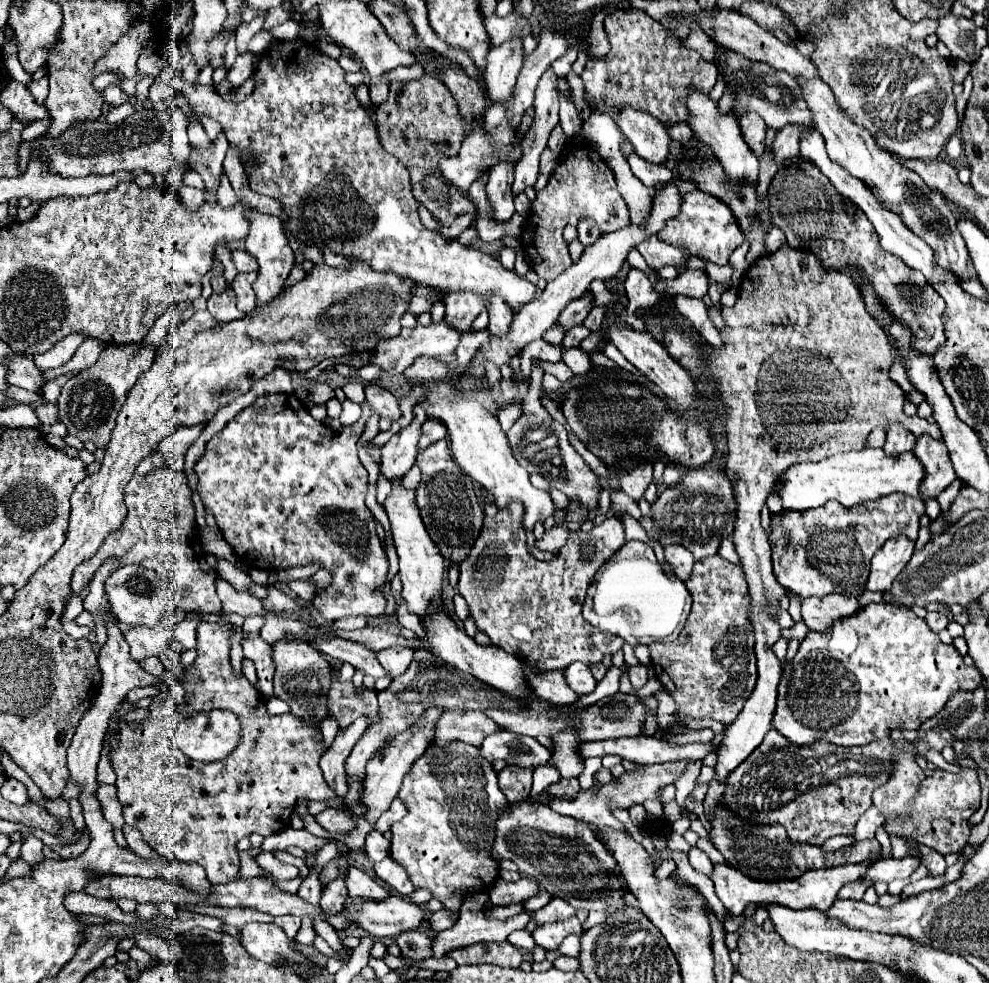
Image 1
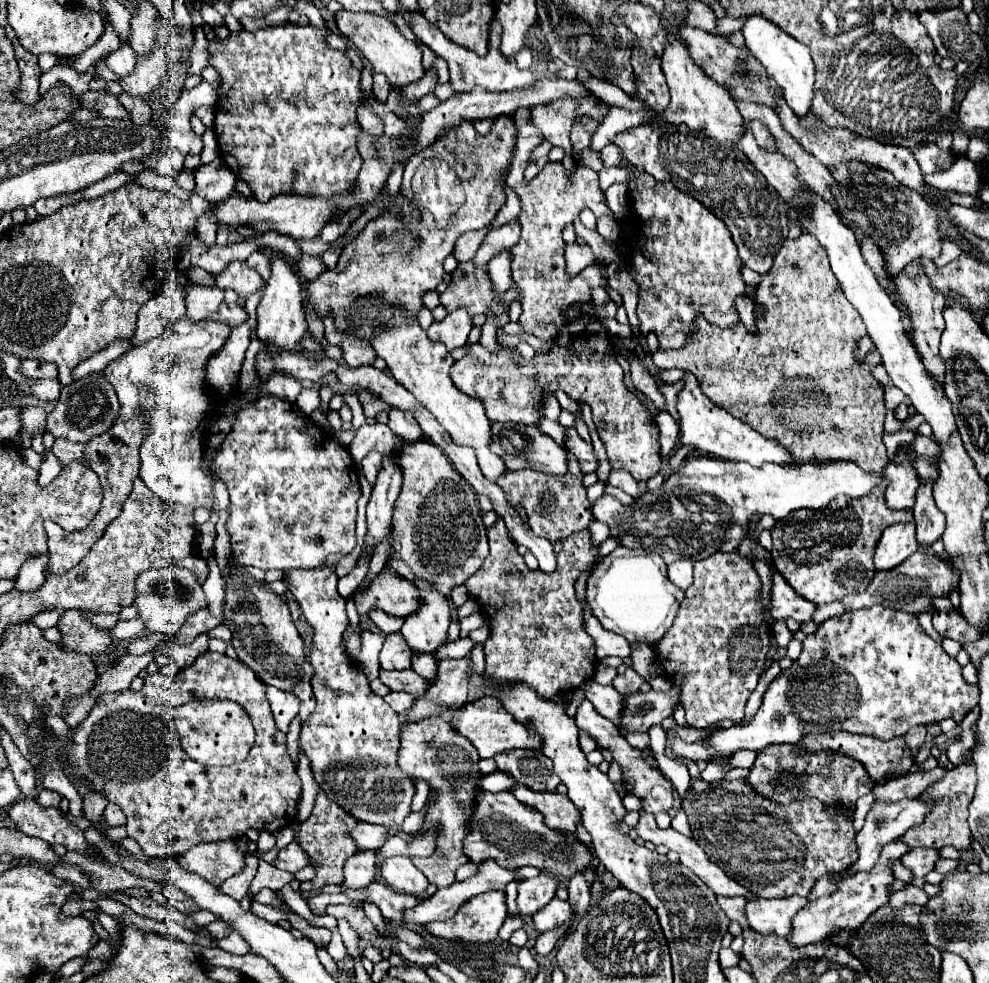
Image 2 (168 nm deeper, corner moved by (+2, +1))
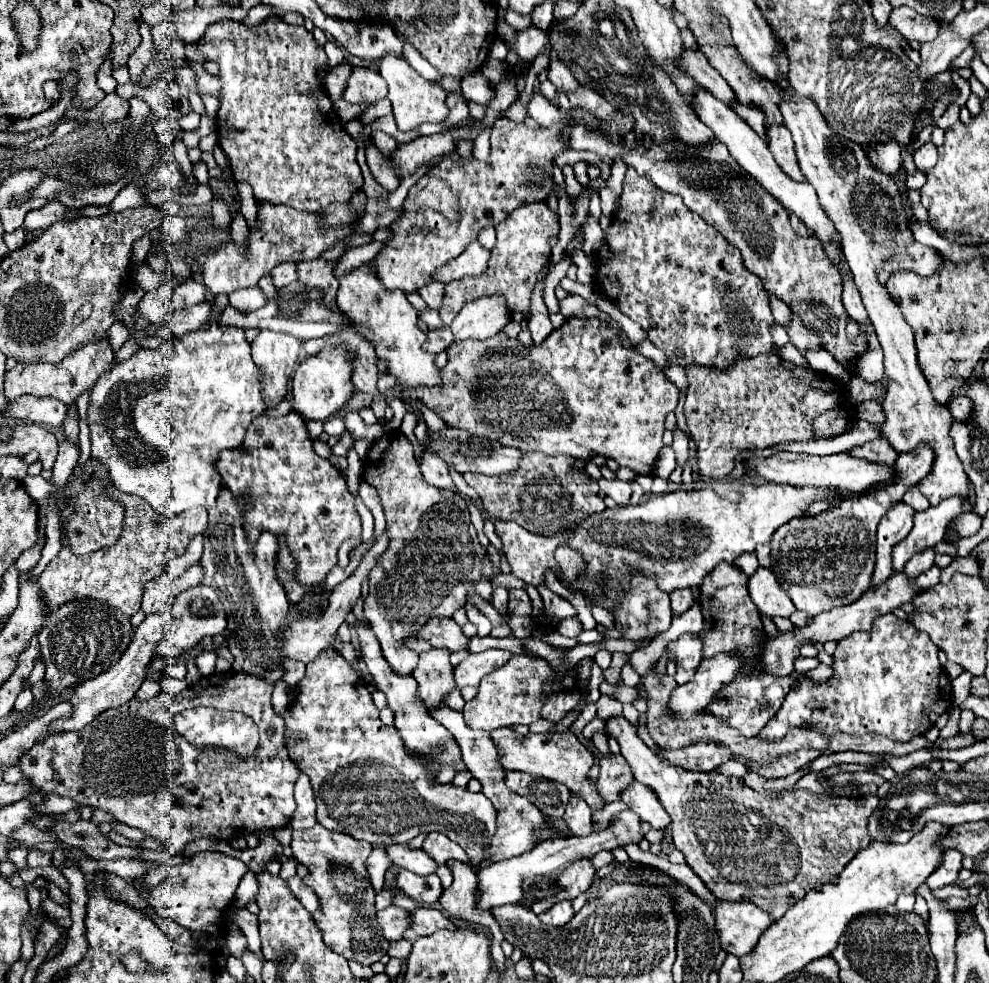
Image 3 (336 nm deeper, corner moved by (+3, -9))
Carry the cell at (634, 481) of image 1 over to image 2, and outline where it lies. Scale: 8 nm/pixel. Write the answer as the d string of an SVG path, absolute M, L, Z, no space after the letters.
M583 315L567 323L559 329L557 337L549 341L549 351L537 353L533 361L523 359L519 351L511 353L511 349L499 349L491 353L475 343L463 359L455 361L451 367L451 379L463 393L483 403L489 421L525 425L535 425L541 417L541 393L547 389L555 391L559 385L573 401L583 399L593 409L593 421L607 449L613 471L625 469L635 481L649 481L661 469L663 459L659 455L657 429L651 425L639 399L625 387L623 369L613 357L609 333L595 317Z

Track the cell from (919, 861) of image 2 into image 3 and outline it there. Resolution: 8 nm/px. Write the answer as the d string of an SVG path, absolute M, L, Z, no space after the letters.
M946 849L946 855L944 855L944 863L940 865L938 871L934 871L926 883L932 887L932 889L940 889L940 887L946 887L950 883L954 883L958 879L958 873L962 869L962 859L964 855L954 851L954 849Z

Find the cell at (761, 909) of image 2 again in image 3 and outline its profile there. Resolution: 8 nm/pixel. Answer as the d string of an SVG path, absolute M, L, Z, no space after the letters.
M722 899L714 905L714 919L722 949L736 957L750 953L772 923L772 917L754 903Z

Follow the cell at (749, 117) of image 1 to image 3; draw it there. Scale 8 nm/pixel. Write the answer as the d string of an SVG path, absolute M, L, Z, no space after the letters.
M786 125L768 127L768 149L774 155L778 167L794 181L806 181L798 167L798 157L794 151L794 141Z

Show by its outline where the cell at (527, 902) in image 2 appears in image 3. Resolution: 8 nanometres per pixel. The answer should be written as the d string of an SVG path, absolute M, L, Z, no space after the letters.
M580 859L578 863L570 863L562 875L558 877L560 883L560 891L548 899L536 901L530 905L532 911L536 911L536 915L540 915L542 911L550 909L554 903L564 901L564 899L576 899L580 893L588 891L592 881L596 877L596 867L592 865L592 859Z

